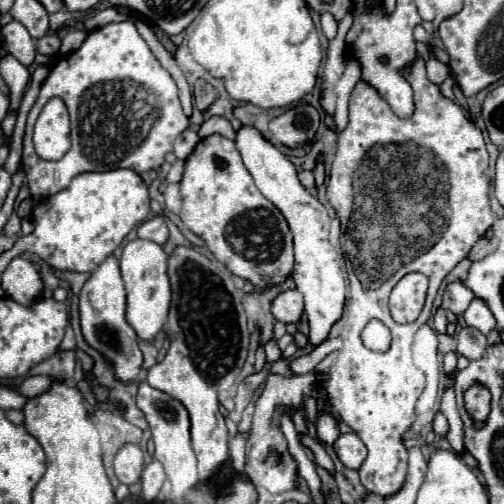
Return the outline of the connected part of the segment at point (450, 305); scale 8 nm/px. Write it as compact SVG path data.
M454 282L454 284L448 284L446 290L444 290L444 308L448 308L452 314L460 316L468 304L474 300L474 292L468 290L462 282Z

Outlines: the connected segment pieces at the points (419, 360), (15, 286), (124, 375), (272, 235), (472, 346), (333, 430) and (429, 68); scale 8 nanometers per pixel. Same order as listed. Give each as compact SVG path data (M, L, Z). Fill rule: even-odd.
M424 324L412 344L412 358L414 364L424 372L426 376L426 388L424 388L424 408L432 408L436 400L438 390L438 376L440 376L440 364L438 364L438 352L436 352L436 332Z
M18 256L6 266L2 274L2 288L8 298L14 298L22 306L30 306L36 298L40 298L44 284L36 268Z
M108 256L84 282L80 292L80 324L86 342L102 352L108 360L114 362L116 376L124 382L142 382L146 370L142 368L142 352L138 348L138 336L124 318L126 312L126 292L120 276L120 262L116 256Z
M220 134L200 140L186 158L180 194L184 200L180 220L206 242L208 250L232 274L250 280L258 290L286 280L294 266L292 234L282 212L256 188L234 140ZM216 156L224 158L224 168L216 164ZM208 172L216 172L216 178L206 178Z
M462 328L456 334L456 342L458 342L458 354L466 356L468 360L478 360L482 358L484 350L486 350L486 336L474 328Z
M322 412L316 420L316 430L318 430L318 438L326 444L334 444L334 440L340 436L338 430L338 422L336 418L330 416L330 412Z
M430 56L428 64L426 64L426 74L428 74L430 82L434 82L436 86L440 86L446 80L446 76L450 74L450 68L446 64L438 62L434 56Z

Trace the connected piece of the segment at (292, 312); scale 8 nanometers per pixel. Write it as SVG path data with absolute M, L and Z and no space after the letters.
M284 290L284 292L280 292L270 304L270 312L274 314L276 320L280 320L284 324L298 322L302 312L304 312L302 294L298 290Z

